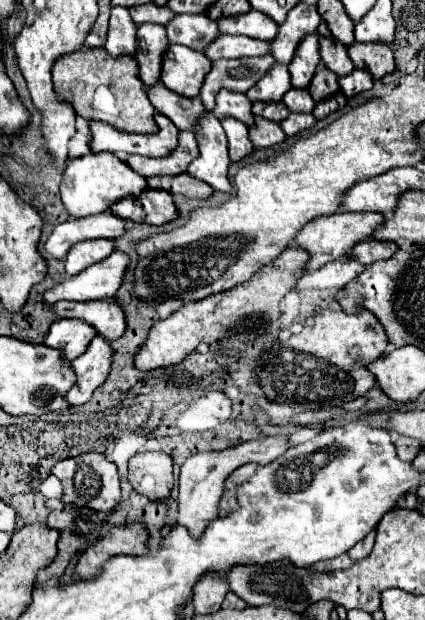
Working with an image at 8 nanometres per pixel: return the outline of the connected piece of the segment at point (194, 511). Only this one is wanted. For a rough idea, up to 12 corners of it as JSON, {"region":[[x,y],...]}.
{"region":[[280,435],[198,453],[180,469],[178,523],[192,535],[218,517],[224,479],[268,465]]}

